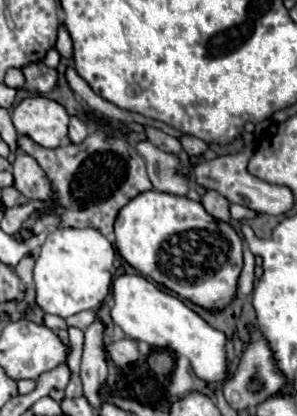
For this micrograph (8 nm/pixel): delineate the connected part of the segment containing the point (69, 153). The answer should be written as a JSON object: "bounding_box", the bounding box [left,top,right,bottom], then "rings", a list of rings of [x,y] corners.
{"bounding_box":[18,131,152,241],"rings":[[[106,131],[92,133],[82,145],[68,143],[66,147],[58,149],[40,147],[26,135],[18,135],[18,149],[28,155],[44,155],[44,169],[48,169],[48,177],[56,191],[56,201],[66,209],[60,215],[62,227],[96,227],[112,241],[118,211],[136,195],[152,189],[146,165],[138,151],[126,139]]]}

